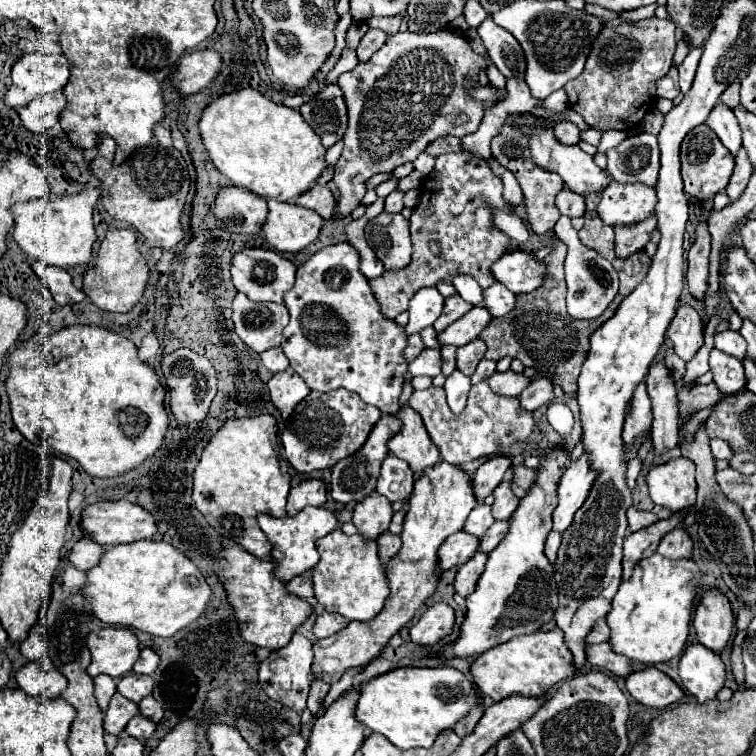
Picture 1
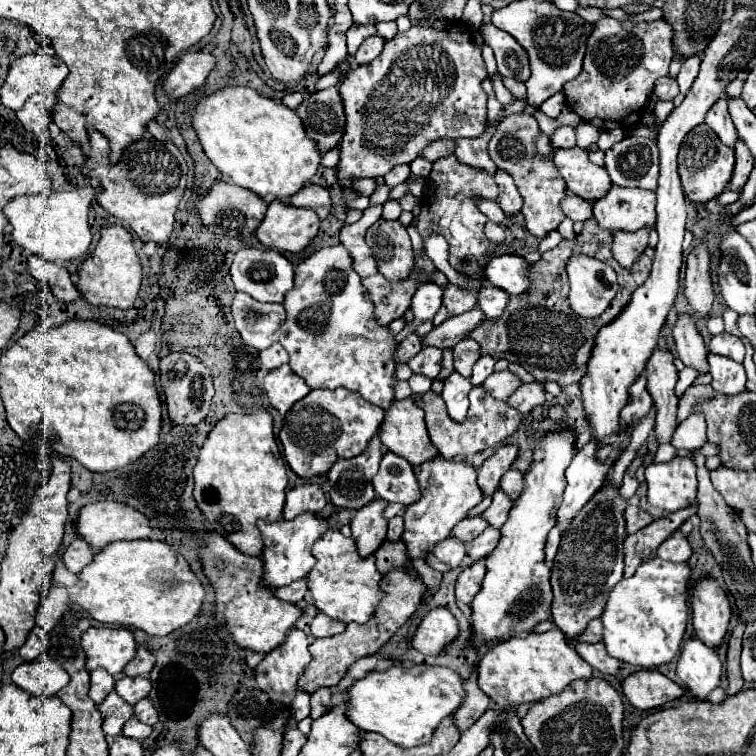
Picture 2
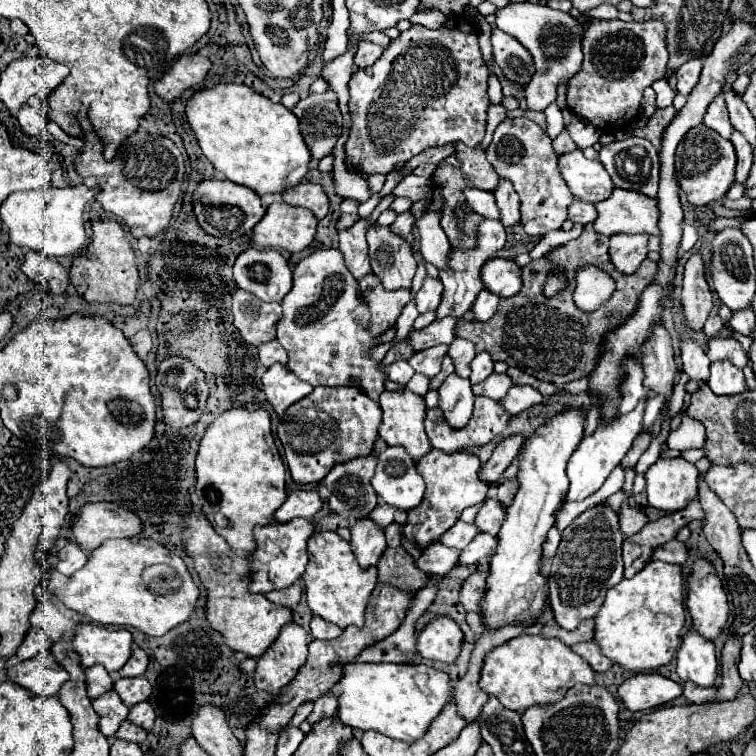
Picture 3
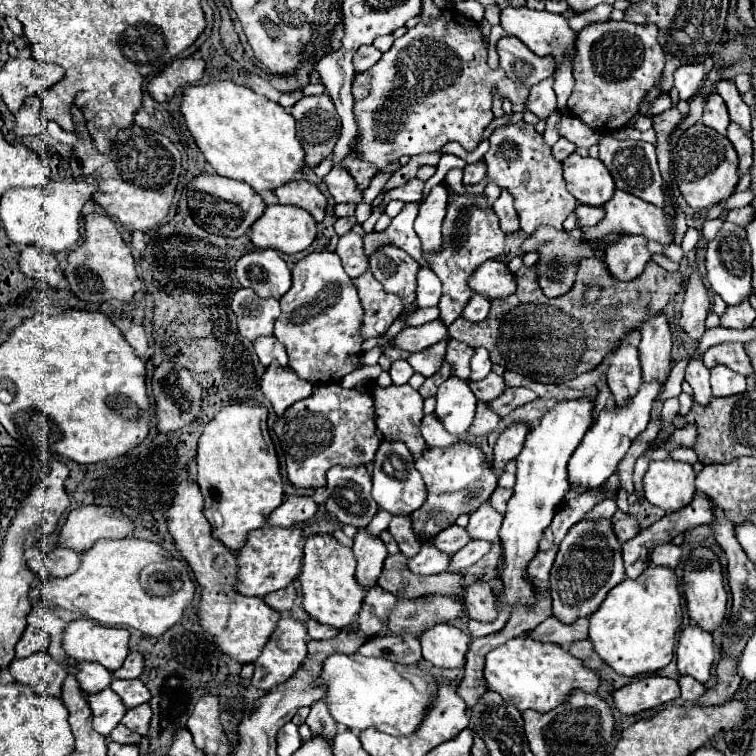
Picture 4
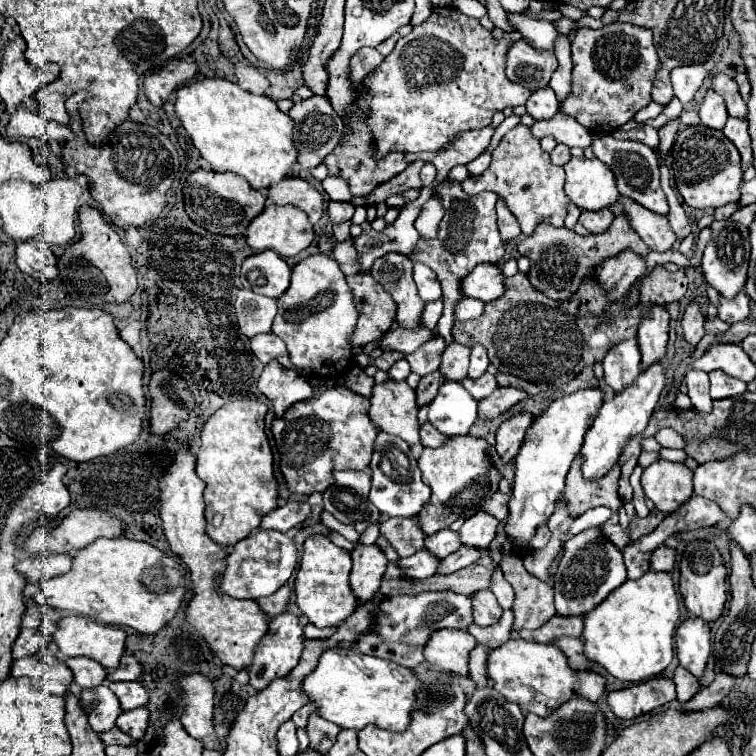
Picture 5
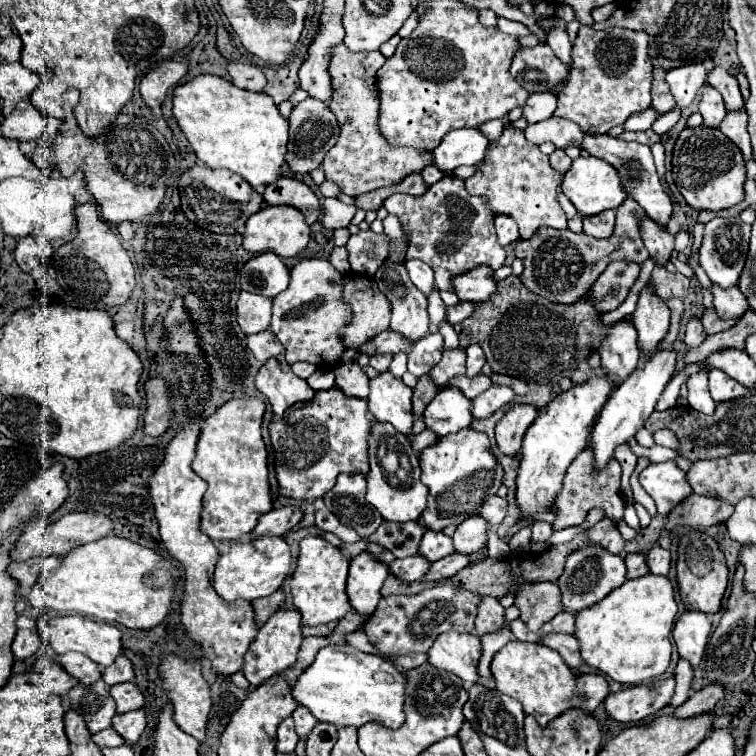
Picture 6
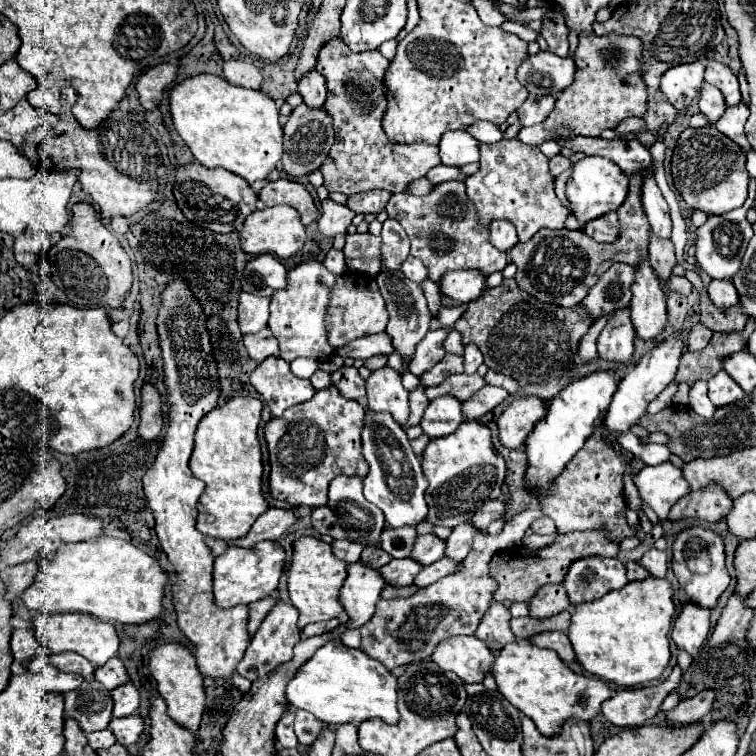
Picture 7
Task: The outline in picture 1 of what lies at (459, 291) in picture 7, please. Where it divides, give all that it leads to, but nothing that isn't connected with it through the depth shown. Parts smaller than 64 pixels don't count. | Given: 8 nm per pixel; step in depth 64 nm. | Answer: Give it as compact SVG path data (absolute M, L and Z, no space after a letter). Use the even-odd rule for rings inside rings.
M506 252L490 268L496 282L506 284L514 294L532 292L542 284L544 264L526 252Z

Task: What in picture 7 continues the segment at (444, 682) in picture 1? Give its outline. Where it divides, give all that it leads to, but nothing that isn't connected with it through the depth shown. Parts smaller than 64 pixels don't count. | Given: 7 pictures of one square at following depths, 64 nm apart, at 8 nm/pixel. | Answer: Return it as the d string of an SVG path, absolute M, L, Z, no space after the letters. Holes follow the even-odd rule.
M326 642L306 664L300 666L286 686L286 700L294 708L306 710L332 726L346 722L360 724L368 718L382 718L388 724L398 722L396 678L362 650L346 648L338 642Z

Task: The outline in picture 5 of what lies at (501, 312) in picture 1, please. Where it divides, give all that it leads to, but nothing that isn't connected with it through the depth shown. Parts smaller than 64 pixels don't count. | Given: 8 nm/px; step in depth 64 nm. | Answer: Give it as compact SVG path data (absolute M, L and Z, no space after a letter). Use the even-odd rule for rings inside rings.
M464 298L464 300L460 300L460 304L456 304L456 320L458 322L472 320L472 318L480 316L482 312L484 312L484 304L480 300Z

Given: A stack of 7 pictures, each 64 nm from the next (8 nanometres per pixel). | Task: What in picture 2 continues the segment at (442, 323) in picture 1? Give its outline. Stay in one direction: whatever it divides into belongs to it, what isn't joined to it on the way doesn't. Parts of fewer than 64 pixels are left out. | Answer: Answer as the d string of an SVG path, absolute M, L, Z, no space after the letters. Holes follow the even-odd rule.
M448 282L448 288L444 288L444 298L442 298L442 306L440 312L434 316L434 324L442 324L446 318L450 316L458 316L464 314L468 310L472 310L476 306L476 294L478 290L464 290L452 282Z

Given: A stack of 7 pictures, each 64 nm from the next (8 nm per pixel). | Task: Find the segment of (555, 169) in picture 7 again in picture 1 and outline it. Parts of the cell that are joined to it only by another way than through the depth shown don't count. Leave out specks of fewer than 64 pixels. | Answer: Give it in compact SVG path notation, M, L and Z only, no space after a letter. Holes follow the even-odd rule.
M558 122L554 126L554 136L562 144L578 144L580 142L580 130L572 122Z

